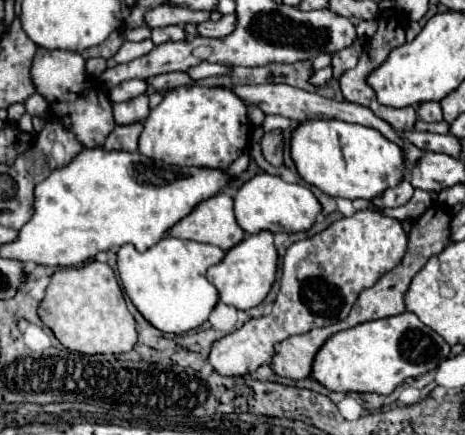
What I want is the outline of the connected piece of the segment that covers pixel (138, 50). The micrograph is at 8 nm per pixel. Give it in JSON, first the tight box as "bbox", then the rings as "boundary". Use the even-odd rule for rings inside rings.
{"bbox":[113,39,153,63],"boundary":[[[145,39],[145,41],[139,41],[139,43],[131,43],[131,41],[125,41],[119,49],[119,53],[113,57],[115,63],[129,63],[145,53],[149,53],[153,49],[153,41],[151,39]]]}

